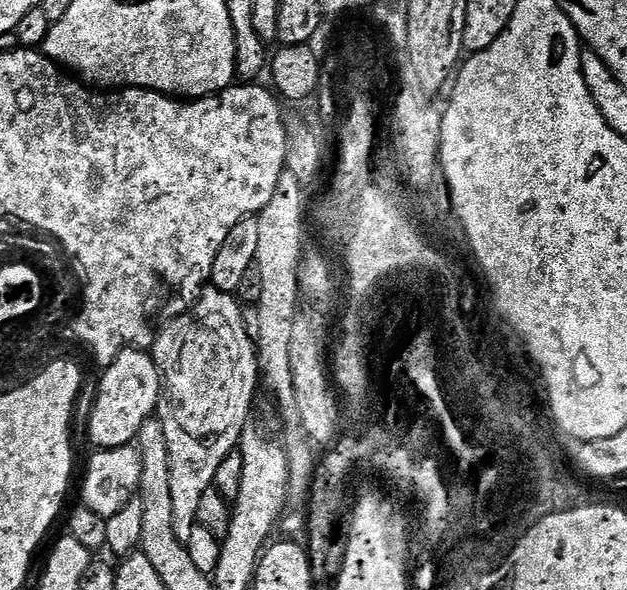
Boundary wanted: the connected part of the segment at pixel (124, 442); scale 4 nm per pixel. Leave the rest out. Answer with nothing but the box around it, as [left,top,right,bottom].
[88,351,161,450]

